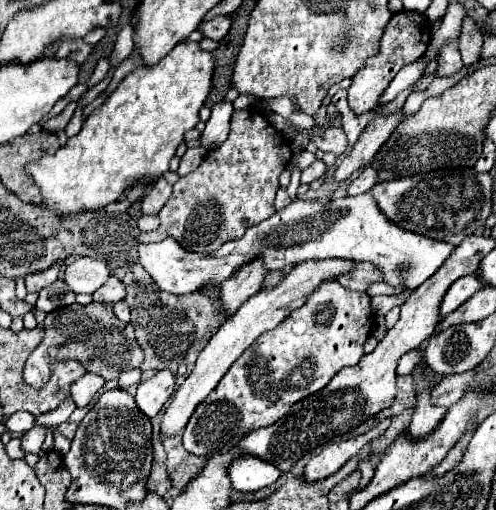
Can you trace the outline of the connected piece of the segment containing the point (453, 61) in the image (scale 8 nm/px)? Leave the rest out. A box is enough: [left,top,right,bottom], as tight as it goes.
[436,42,464,76]

